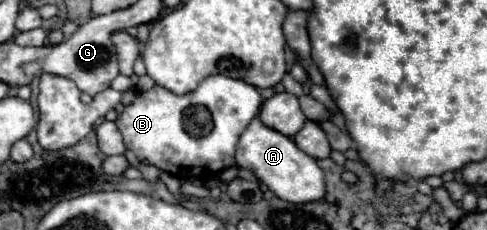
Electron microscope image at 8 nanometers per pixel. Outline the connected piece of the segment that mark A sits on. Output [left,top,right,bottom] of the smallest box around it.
[236,118,326,204]

